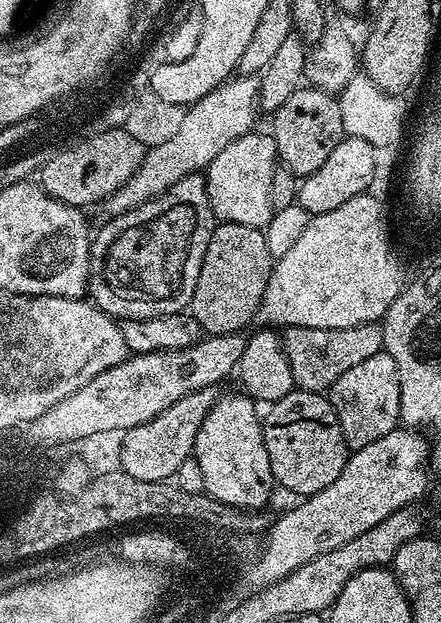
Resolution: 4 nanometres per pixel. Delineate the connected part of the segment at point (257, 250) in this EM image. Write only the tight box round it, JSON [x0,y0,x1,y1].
[188,221,274,334]

